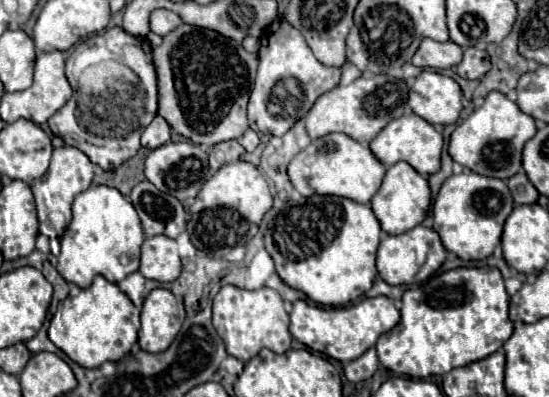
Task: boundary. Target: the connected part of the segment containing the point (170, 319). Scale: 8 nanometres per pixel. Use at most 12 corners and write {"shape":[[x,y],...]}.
{"shape":[[153,289],[141,309],[139,345],[165,351],[185,319],[183,303]]}

